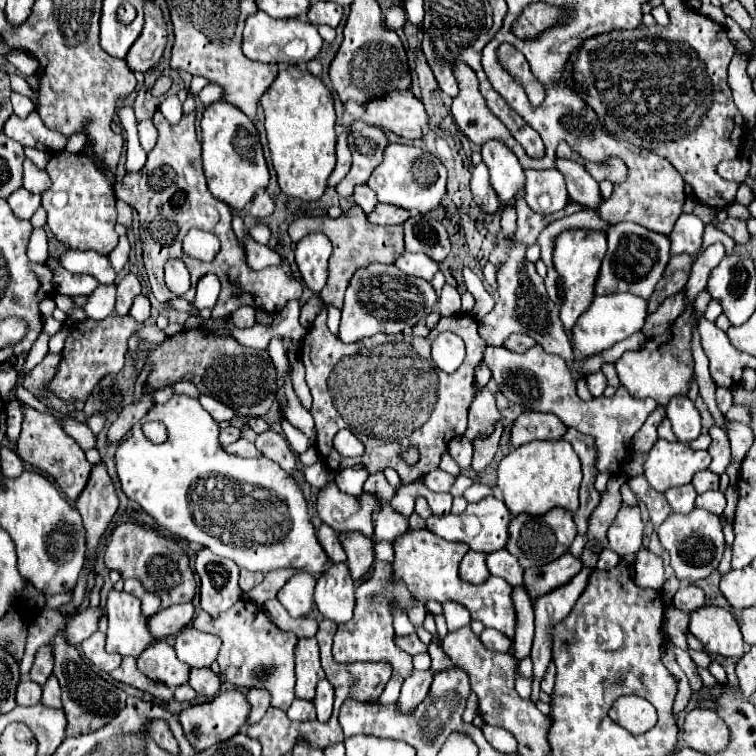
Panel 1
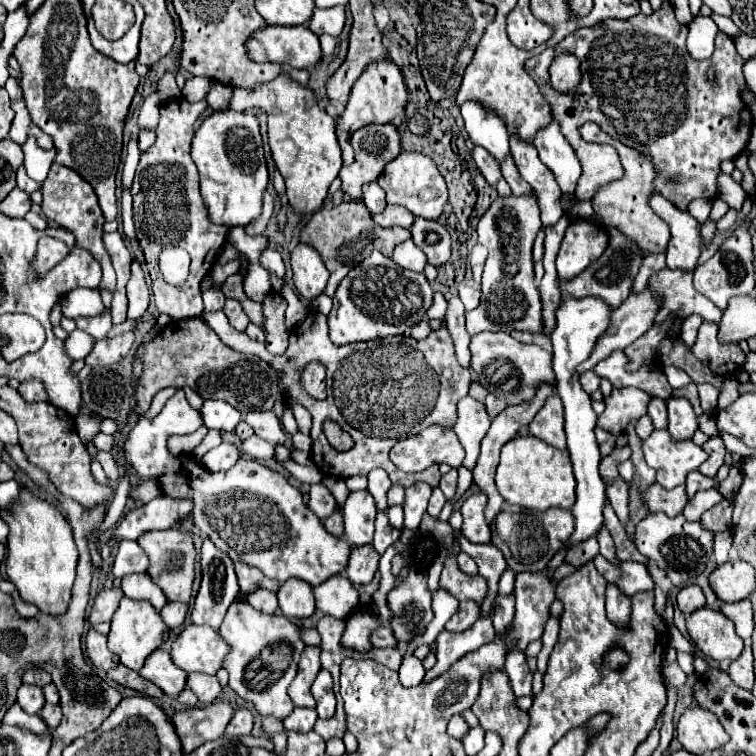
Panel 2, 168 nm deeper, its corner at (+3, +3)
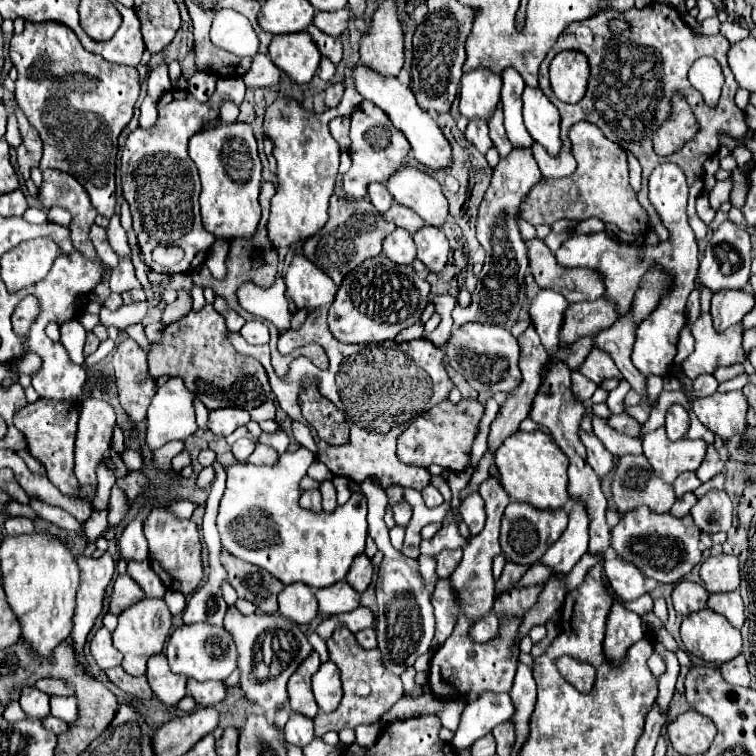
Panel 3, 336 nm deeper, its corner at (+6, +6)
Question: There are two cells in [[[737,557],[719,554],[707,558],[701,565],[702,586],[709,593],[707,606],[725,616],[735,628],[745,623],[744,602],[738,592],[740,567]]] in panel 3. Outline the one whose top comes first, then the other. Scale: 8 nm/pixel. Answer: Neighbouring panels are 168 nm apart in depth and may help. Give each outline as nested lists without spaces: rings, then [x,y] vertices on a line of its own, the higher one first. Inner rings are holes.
[[[719,554],[707,558],[701,565],[700,579],[707,593],[732,592],[740,585],[740,567],[737,557]]]
[[[738,589],[732,592],[709,593],[707,606],[710,610],[725,616],[735,628],[743,627],[745,623],[744,602]]]

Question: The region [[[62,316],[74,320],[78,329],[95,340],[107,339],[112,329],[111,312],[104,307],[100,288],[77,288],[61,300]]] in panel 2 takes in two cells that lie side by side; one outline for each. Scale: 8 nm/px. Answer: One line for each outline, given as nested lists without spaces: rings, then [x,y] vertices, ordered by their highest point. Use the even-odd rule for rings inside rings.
[[[77,288],[61,300],[62,316],[70,320],[79,316],[97,317],[109,310],[104,307],[100,288]]]
[[[104,312],[102,315],[92,318],[79,316],[74,318],[74,321],[78,329],[88,333],[95,340],[107,339],[108,331],[113,326],[111,312]]]

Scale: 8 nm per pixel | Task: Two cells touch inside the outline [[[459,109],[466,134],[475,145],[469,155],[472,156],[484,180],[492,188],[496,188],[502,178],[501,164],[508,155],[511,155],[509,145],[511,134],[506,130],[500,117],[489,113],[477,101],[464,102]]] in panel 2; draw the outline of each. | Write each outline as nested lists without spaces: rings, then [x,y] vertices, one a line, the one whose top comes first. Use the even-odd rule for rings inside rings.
[[[477,101],[464,102],[459,109],[468,138],[472,140],[475,146],[488,150],[489,156],[497,164],[503,164],[506,157],[511,155],[509,145],[511,134],[506,130],[500,117],[494,113],[489,113]]]
[[[475,146],[469,155],[472,156],[475,165],[480,173],[482,173],[482,176],[484,176],[484,180],[490,184],[492,188],[496,188],[498,181],[502,178],[501,164],[497,164],[497,162],[489,156],[488,150],[479,146]]]

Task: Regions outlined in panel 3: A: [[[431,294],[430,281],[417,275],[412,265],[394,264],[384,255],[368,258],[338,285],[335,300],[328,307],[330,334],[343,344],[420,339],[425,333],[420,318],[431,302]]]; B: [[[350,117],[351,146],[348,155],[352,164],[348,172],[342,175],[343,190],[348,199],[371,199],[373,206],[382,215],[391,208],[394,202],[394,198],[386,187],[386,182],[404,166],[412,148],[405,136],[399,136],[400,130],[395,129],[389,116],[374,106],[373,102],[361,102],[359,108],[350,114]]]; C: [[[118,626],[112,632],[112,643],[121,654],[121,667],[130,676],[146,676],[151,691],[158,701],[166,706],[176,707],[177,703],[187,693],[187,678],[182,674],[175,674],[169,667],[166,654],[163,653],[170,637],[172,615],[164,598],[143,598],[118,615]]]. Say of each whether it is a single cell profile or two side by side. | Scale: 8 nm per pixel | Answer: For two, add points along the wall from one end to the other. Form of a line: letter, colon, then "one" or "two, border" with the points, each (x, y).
A: two, border (419, 321), (417, 320), (405, 327), (394, 339)
B: two, border (385, 183), (372, 182), (367, 187), (368, 197)
C: two, border (162, 653), (154, 654), (146, 662), (144, 675)

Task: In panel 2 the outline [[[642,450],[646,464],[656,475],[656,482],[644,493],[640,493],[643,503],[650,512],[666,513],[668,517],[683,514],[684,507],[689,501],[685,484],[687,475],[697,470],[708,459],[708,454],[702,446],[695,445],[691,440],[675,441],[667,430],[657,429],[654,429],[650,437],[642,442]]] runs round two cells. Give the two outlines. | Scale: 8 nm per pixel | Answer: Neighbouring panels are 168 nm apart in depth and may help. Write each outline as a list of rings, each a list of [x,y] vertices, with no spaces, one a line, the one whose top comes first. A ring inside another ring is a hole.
[[[654,429],[642,442],[646,464],[664,489],[685,484],[687,475],[700,467],[708,454],[691,440],[675,441],[667,430]]]
[[[655,482],[644,493],[640,493],[640,496],[650,512],[666,513],[668,517],[683,514],[684,507],[689,501],[686,484],[676,486],[674,489],[664,489]]]

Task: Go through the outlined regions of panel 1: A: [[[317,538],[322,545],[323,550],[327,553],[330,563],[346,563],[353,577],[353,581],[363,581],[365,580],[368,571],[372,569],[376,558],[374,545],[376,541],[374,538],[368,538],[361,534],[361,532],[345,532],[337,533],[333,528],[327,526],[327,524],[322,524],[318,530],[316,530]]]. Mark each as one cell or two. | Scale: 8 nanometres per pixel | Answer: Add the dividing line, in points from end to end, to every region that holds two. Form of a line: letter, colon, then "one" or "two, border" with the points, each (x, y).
A: two, border (340, 533), (339, 540), (345, 552), (346, 562)

